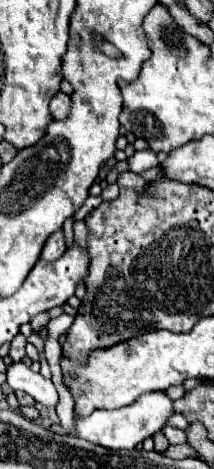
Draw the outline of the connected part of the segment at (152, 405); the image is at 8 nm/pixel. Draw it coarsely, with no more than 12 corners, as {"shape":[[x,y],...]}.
{"shape":[[166,391],[92,411],[78,437],[112,451],[134,449],[172,415]]}

